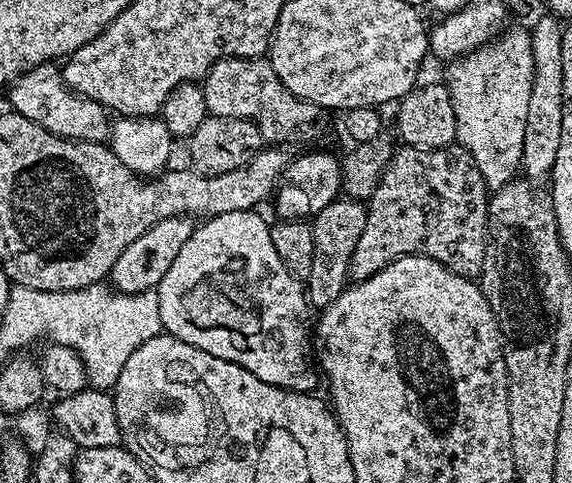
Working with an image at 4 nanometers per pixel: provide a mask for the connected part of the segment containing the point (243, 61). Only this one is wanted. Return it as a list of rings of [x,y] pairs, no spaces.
[[[265,56],[221,57],[206,72],[200,84],[209,116],[253,121],[263,142],[271,146],[285,146],[285,141],[314,141],[326,129],[327,110],[292,95],[292,91],[280,83]]]

